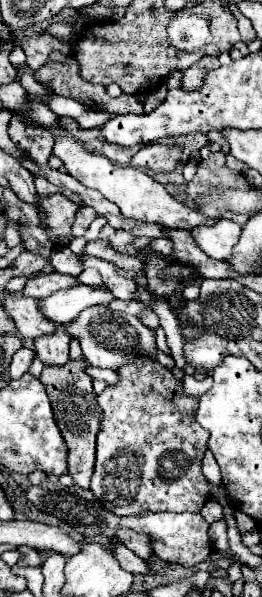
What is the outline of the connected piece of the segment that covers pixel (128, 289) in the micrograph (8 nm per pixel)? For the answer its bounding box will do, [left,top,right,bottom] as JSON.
[82,258,140,300]

